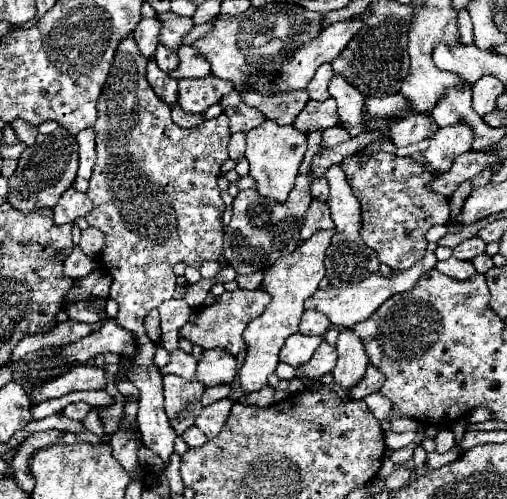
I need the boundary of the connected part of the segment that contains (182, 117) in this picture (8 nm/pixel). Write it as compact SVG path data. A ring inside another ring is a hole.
M172 105L172 121L178 125L178 127L196 127L200 125L204 119L202 115L188 115L180 109L180 105Z

